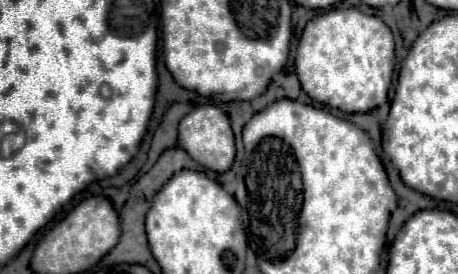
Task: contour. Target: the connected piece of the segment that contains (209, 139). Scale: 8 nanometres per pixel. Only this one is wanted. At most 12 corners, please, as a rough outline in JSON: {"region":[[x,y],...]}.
{"region":[[197,106],[179,122],[179,146],[227,172],[235,140],[227,114]]}

